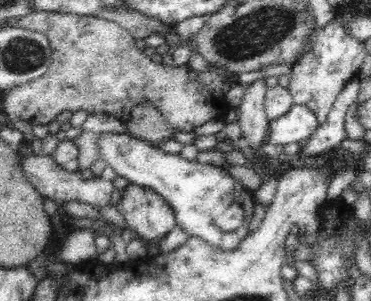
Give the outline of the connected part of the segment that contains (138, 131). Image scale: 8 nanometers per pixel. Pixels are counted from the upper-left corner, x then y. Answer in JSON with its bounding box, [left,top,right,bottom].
[124,101,176,146]

